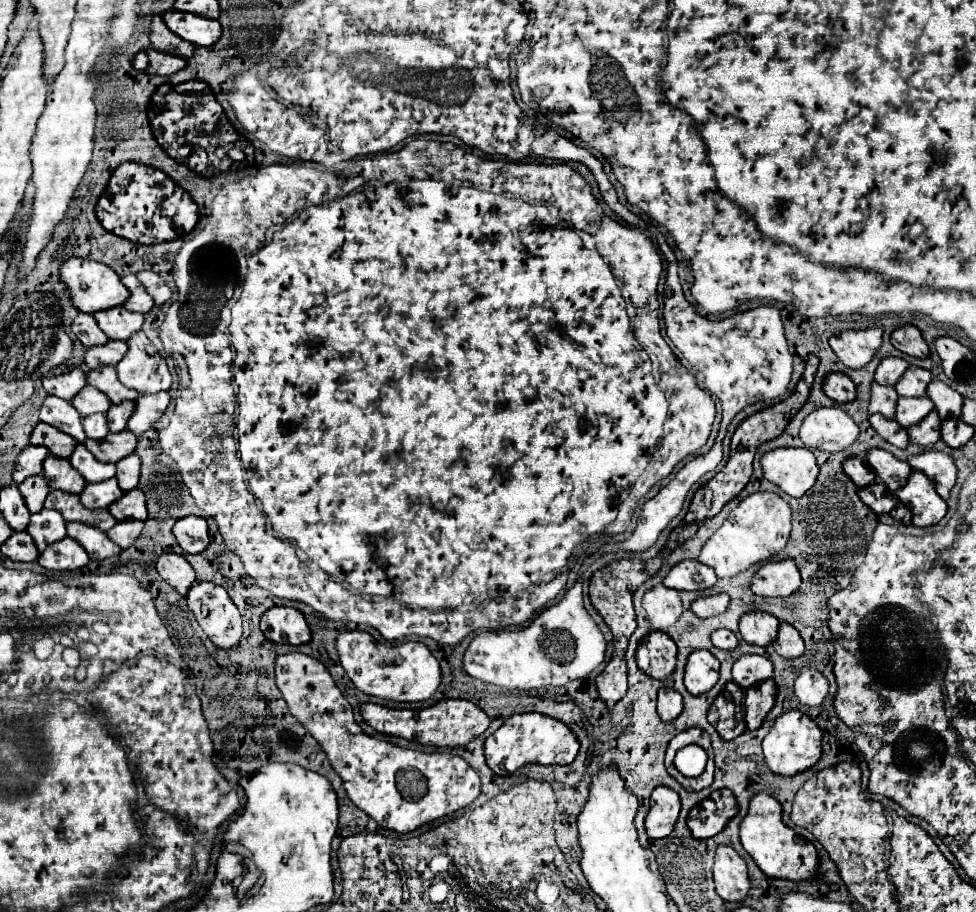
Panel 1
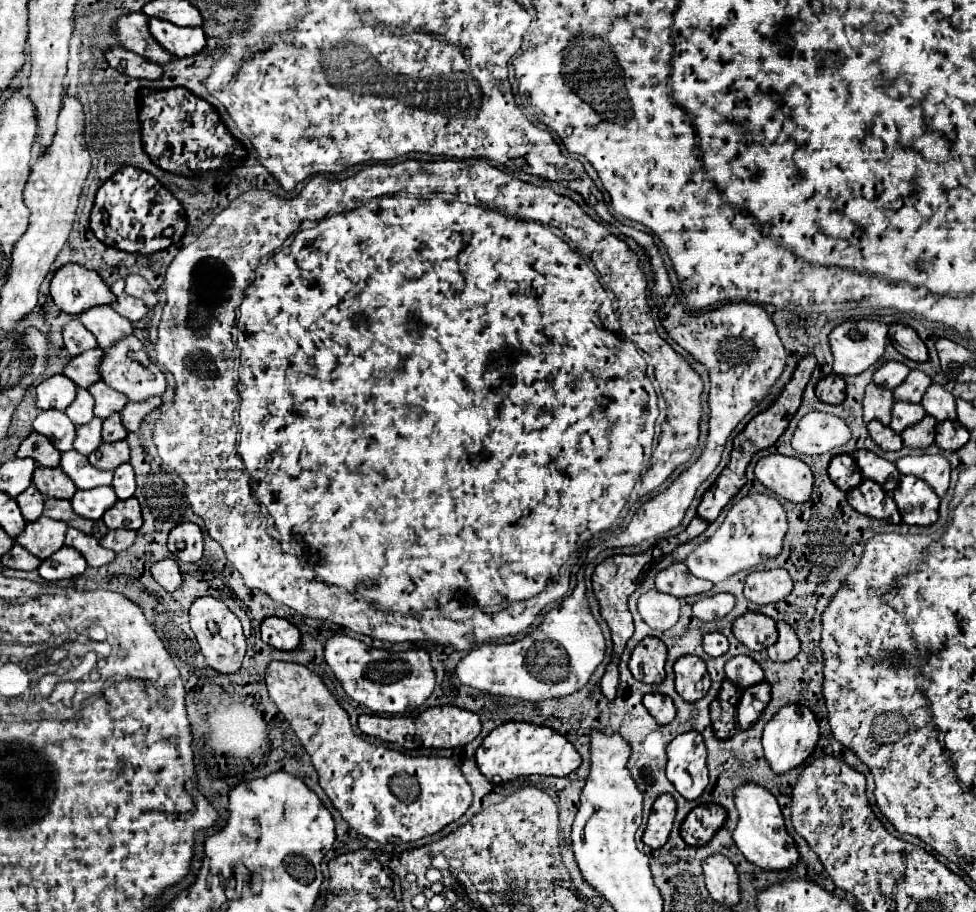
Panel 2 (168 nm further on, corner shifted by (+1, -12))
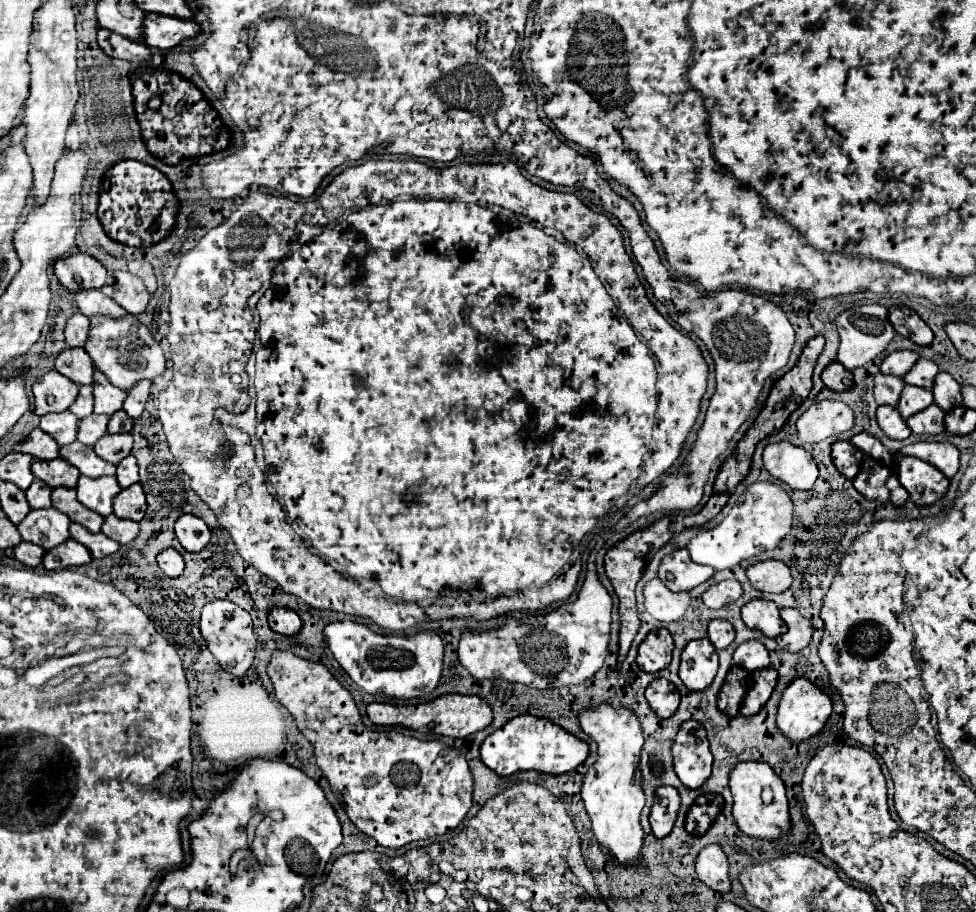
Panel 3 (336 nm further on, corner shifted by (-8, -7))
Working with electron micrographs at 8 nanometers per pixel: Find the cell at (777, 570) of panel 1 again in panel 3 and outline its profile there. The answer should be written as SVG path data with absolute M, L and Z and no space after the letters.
M774 559L750 565L746 575L754 589L766 593L784 593L792 585L792 575L788 565Z

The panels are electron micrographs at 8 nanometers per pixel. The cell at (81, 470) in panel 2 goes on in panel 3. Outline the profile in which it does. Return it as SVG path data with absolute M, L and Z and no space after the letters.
M74 441L70 445L60 447L60 457L78 467L78 471L86 477L102 477L102 475L116 475L116 465L100 459L90 445Z

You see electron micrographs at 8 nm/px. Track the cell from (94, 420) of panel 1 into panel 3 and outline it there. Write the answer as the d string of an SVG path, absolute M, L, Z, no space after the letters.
M88 415L78 423L78 441L86 445L94 445L104 433L106 433L106 423L108 415Z

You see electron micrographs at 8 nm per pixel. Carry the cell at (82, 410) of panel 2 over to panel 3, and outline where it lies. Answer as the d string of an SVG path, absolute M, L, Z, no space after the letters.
M82 385L80 391L78 391L78 397L76 401L70 405L70 411L78 417L78 419L84 419L88 415L92 415L92 387L90 385Z

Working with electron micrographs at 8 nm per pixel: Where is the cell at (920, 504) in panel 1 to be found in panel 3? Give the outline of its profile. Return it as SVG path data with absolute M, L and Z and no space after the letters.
M908 455L898 461L898 479L916 505L930 505L948 489L948 479L940 469Z

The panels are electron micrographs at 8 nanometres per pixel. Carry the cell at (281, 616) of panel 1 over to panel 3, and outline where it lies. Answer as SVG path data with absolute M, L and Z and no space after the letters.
M272 607L268 611L268 623L272 631L282 635L296 635L302 627L300 617L288 607Z

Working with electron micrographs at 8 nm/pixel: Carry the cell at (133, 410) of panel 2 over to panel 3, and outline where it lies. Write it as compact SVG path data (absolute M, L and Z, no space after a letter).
M142 379L140 383L136 383L136 387L132 387L132 391L128 391L128 397L126 397L122 409L124 409L132 419L136 419L136 417L144 411L144 405L146 405L146 401L148 401L148 397L150 397L150 385L152 385L152 381Z

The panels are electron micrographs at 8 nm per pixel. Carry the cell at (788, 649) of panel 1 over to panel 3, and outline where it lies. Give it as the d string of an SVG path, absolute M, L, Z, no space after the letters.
M780 609L780 617L786 621L788 631L784 635L778 635L776 641L786 651L802 651L810 639L812 639L812 623L804 619L796 609Z

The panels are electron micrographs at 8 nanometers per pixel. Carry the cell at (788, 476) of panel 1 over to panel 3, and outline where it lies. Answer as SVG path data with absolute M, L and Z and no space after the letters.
M790 441L766 445L764 467L772 477L800 491L812 489L814 481L818 479L818 467L812 459L812 453L804 447L792 445Z

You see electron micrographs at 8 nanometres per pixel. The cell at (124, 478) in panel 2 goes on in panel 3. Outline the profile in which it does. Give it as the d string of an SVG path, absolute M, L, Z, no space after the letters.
M128 455L124 461L118 463L118 471L116 471L116 479L118 479L118 485L122 489L138 483L138 463L132 455Z

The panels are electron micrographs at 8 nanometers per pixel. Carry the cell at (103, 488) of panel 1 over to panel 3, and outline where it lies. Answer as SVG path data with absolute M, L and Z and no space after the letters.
M80 475L76 491L78 491L78 501L84 507L88 507L88 509L100 513L102 517L106 517L106 515L112 513L112 501L122 489L120 489L116 477L88 479L88 477Z

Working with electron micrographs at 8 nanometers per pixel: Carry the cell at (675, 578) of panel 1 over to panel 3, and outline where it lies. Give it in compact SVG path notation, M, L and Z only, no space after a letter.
M676 549L670 555L666 555L660 563L660 581L670 591L690 591L696 585L708 581L714 575L712 567L698 565L690 559L688 549Z

